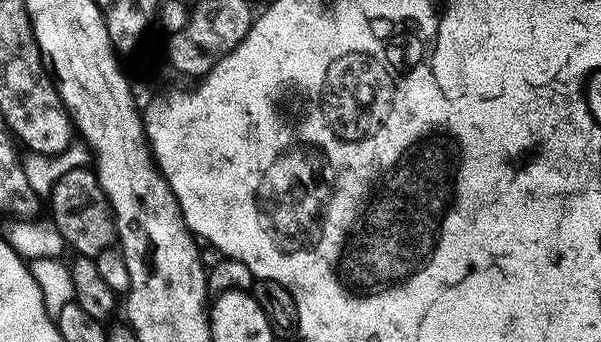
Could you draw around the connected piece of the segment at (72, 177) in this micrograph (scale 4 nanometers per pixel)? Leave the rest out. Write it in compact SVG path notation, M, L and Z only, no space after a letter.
M75 167L67 171L53 185L48 194L47 209L53 212L53 225L57 233L70 245L74 254L96 258L99 251L110 248L117 236L117 226L113 219L113 210L105 198L103 187L97 181L97 174L92 168Z

